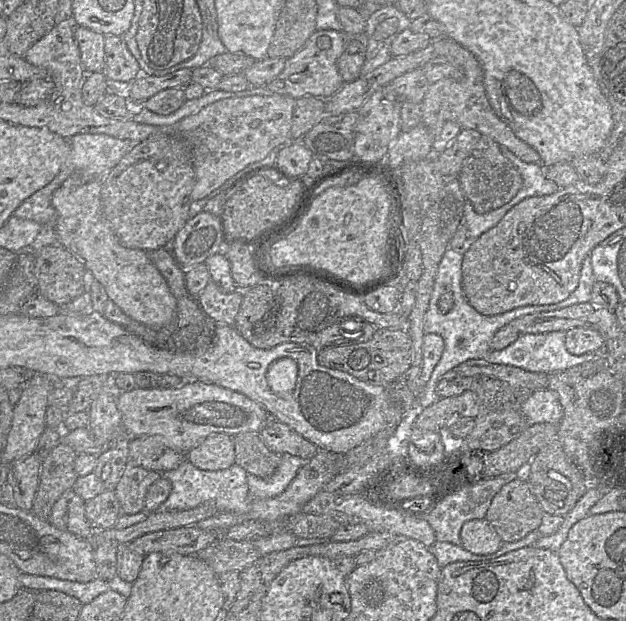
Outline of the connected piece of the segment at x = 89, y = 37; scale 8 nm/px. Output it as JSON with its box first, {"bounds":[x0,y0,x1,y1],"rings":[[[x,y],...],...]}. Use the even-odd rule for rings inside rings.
{"bounds":[74,25,105,74],"rings":[[[75,25],[74,37],[79,47],[81,63],[86,74],[104,71],[105,35],[86,27]]]}

